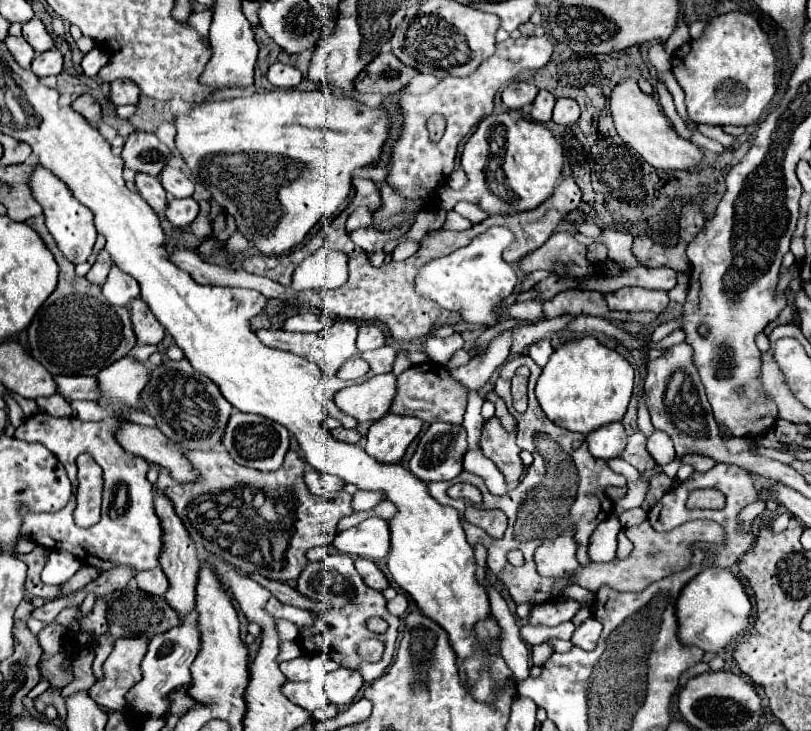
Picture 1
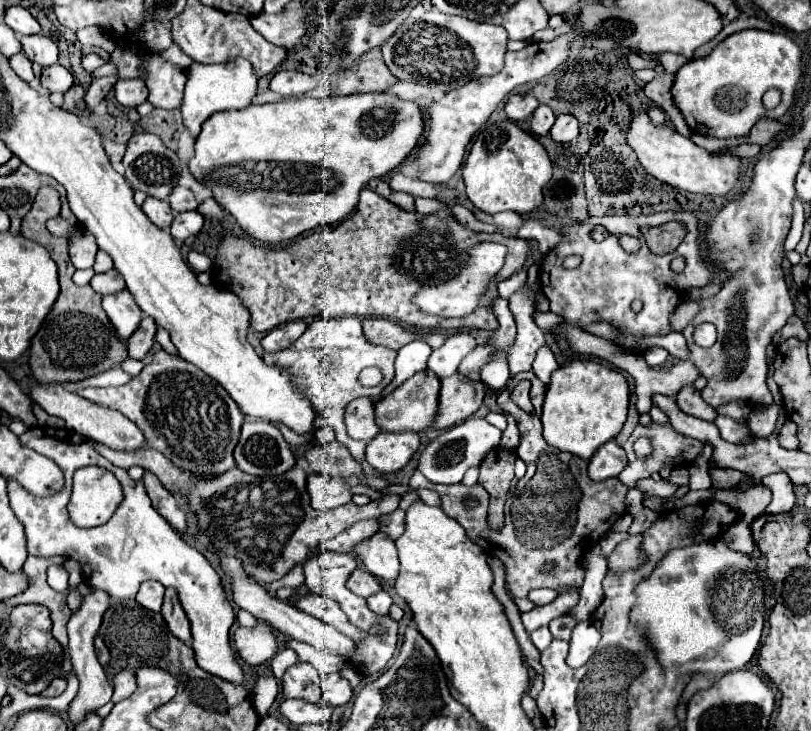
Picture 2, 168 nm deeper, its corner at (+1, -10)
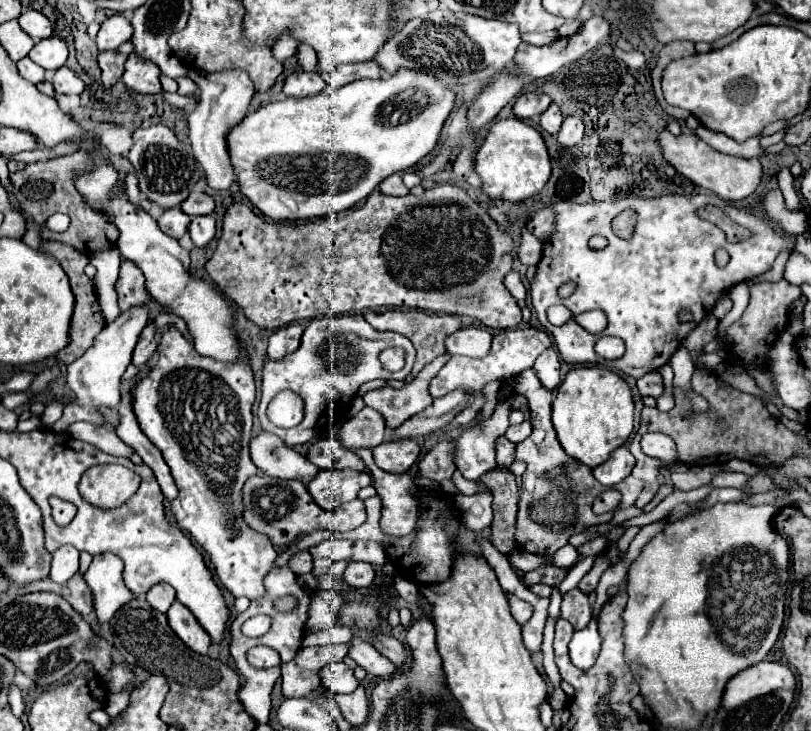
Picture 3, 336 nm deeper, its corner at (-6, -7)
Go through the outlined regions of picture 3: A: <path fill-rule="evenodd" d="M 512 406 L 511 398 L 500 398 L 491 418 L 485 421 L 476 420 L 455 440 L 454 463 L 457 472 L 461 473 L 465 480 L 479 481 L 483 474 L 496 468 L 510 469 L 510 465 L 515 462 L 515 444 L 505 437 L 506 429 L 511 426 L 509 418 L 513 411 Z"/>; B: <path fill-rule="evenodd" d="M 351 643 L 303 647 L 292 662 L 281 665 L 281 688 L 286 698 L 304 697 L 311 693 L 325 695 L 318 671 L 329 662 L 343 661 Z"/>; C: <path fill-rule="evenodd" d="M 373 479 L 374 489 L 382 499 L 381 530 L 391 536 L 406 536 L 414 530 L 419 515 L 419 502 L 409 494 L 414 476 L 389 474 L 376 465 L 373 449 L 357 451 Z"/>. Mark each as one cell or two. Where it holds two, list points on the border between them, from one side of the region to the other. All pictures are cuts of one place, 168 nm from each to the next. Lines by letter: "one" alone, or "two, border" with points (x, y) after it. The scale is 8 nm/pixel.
A: two, border (504, 435), (499, 436), (495, 442), (495, 462), (497, 467)
B: one
C: one

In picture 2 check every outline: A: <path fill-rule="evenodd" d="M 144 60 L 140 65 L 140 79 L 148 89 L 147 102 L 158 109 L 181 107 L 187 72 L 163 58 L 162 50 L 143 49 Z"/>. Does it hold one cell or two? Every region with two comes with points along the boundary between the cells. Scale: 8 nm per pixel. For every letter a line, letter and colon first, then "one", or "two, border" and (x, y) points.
A: one

